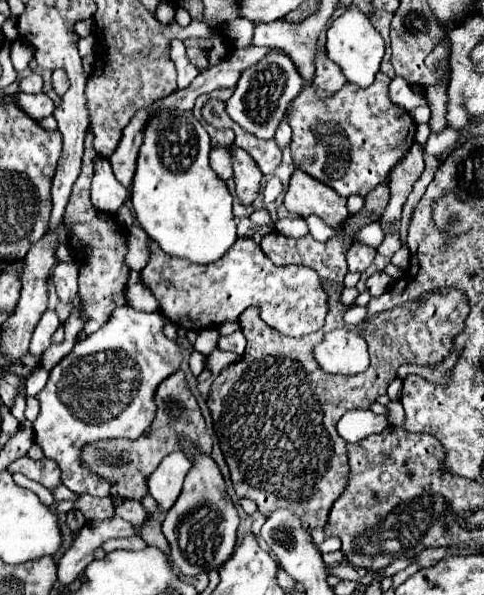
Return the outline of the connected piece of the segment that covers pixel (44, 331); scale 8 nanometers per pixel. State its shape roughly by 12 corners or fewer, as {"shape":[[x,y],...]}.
{"shape":[[46,310],[32,334],[30,354],[40,356],[60,326],[56,312]]}

